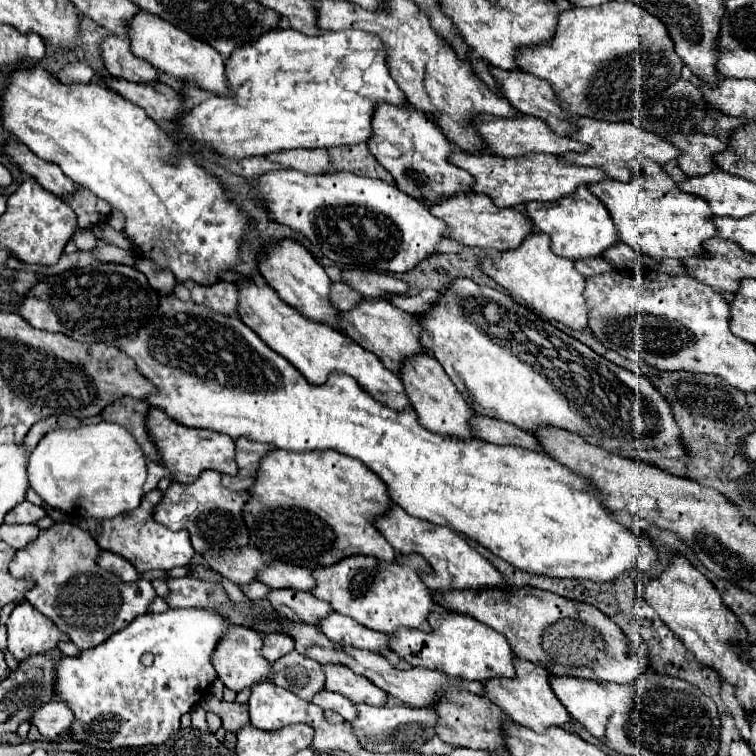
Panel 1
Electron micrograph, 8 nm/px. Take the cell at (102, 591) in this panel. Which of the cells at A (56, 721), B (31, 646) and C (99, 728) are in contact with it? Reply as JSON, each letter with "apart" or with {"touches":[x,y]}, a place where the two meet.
{"A":"apart","B":{"touches":[47,617]},"C":{"touches":[115,633]}}

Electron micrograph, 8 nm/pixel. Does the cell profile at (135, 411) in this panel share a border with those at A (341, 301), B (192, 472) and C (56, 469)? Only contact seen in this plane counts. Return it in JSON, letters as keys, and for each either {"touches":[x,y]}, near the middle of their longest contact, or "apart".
{"A":"apart","B":{"touches":[150,436]},"C":{"touches":[131,434]}}

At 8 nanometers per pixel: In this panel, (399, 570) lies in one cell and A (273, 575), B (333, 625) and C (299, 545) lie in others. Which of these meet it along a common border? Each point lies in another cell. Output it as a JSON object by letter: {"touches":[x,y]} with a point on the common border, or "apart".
{"A":{"touches":[314,579]},"B":{"touches":[360,623]},"C":{"touches":[353,555]}}

